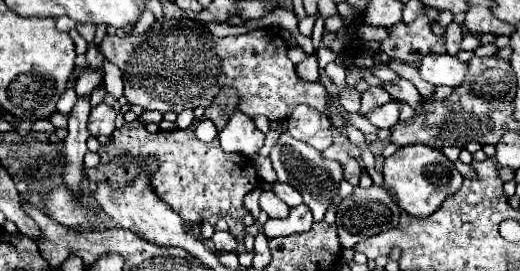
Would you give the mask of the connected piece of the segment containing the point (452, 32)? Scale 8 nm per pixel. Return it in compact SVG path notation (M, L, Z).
M450 23L444 31L444 41L446 41L446 49L448 55L456 55L460 51L460 41L462 41L462 27L456 23Z

